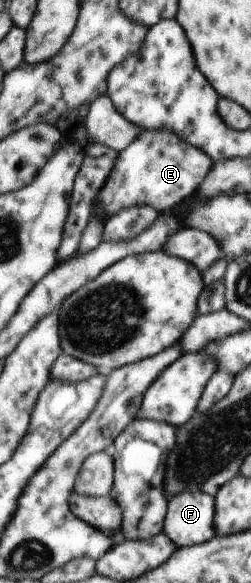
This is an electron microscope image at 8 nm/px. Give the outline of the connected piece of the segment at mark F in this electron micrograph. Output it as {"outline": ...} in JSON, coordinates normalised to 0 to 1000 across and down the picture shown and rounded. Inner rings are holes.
{"outline":[[[725,844],[665,861],[653,914],[705,940],[809,933],[861,916],[853,871],[861,851],[813,844]]]}

